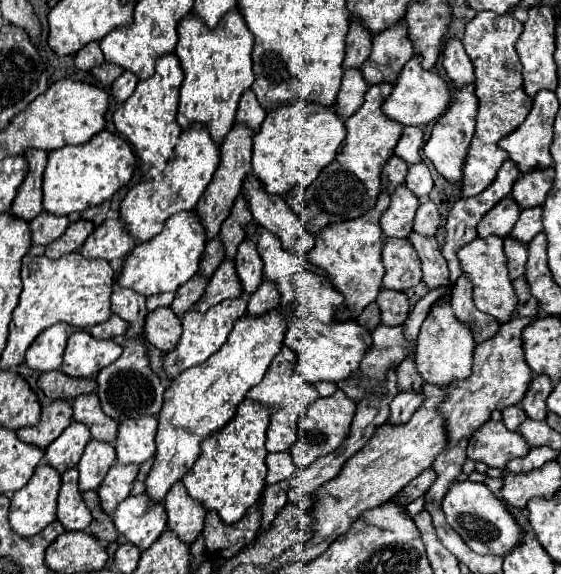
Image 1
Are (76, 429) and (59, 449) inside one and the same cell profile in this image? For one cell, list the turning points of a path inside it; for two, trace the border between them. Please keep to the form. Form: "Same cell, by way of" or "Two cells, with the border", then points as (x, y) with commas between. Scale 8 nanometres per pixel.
Same cell, by way of (68, 438)

